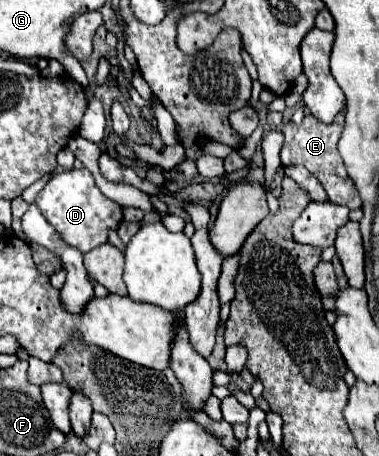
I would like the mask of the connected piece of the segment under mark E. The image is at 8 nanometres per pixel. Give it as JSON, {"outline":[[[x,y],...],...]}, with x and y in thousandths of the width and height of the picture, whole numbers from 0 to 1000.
{"outline":[[[900,241],[884,254],[879,272],[852,272],[826,250],[810,250],[794,276],[778,276],[768,268],[757,276],[747,276],[741,289],[752,298],[752,311],[747,311],[747,325],[741,325],[741,355],[747,355],[747,364],[778,364],[778,360],[805,364],[852,404],[873,443],[905,447],[926,461],[947,461],[953,447],[958,447],[953,430],[947,430],[931,395],[921,390],[916,368],[900,351],[894,329],[889,329],[889,307],[894,307],[900,285],[905,285],[905,259],[910,259],[910,246]]]}

